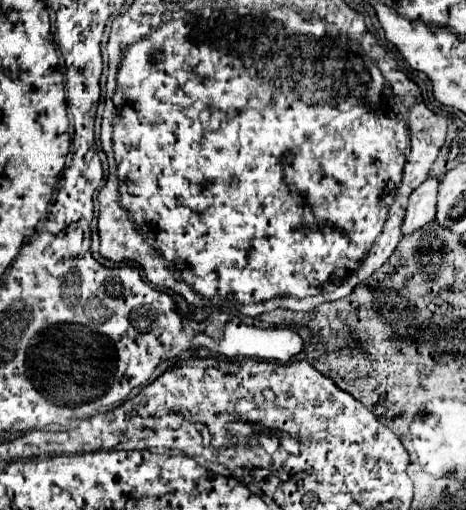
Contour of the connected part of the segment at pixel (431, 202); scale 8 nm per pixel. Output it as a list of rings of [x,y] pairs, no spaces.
[[[427,177],[409,197],[407,215],[403,221],[403,233],[413,233],[415,229],[423,227],[425,223],[435,219],[437,209],[437,191],[439,191],[439,177]]]

